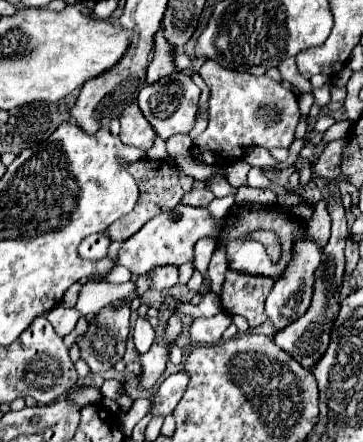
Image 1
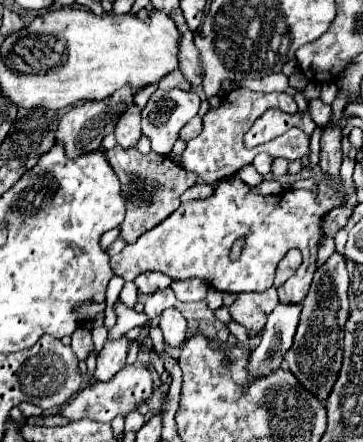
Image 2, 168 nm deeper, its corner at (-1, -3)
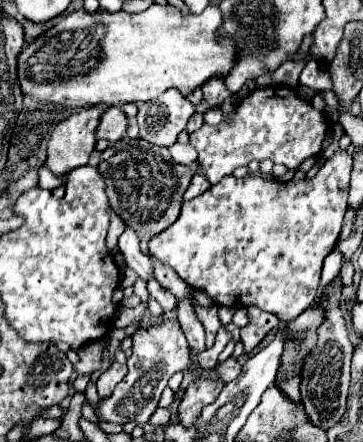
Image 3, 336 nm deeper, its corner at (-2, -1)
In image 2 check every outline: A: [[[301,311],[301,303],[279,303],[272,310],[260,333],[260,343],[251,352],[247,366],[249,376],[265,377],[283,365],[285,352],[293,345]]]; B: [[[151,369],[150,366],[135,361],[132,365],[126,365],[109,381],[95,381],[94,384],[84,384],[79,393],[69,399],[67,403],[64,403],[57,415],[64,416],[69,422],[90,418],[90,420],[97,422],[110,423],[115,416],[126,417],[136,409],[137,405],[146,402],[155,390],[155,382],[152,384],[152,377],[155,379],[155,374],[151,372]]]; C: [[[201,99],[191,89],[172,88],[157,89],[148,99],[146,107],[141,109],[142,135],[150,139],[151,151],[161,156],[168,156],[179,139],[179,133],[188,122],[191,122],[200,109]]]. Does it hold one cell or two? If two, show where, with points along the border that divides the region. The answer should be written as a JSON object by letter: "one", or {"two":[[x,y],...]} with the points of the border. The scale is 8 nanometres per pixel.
{"A":"one","B":"one","C":"one"}

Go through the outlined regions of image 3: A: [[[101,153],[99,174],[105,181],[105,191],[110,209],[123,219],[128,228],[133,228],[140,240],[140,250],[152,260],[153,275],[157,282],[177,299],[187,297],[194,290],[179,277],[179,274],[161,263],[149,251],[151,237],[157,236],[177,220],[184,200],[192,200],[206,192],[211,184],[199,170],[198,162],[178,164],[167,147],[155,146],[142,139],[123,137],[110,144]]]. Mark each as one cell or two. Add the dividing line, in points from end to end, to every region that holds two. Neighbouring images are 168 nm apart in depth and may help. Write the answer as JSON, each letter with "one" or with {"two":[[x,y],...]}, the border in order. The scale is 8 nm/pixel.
{"A":{"two":[[200,171],[190,179],[183,195],[184,199]]}}

